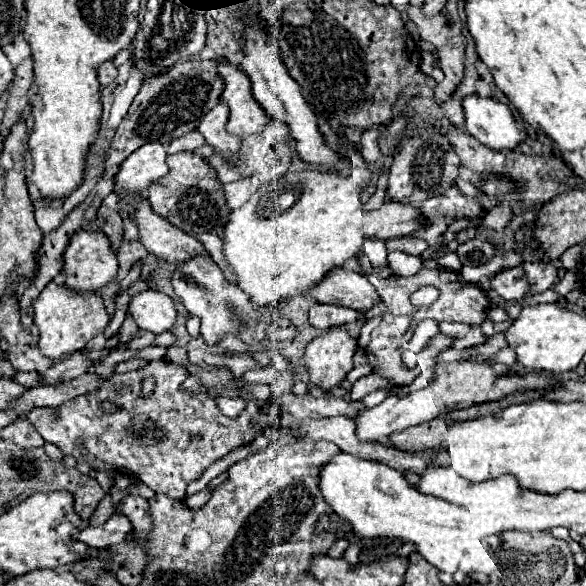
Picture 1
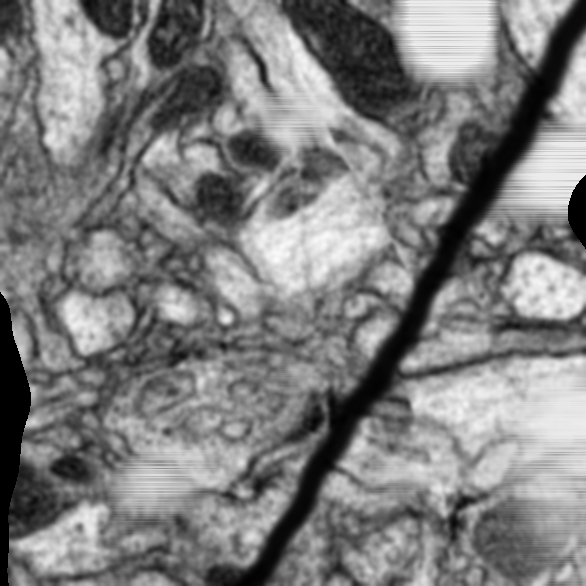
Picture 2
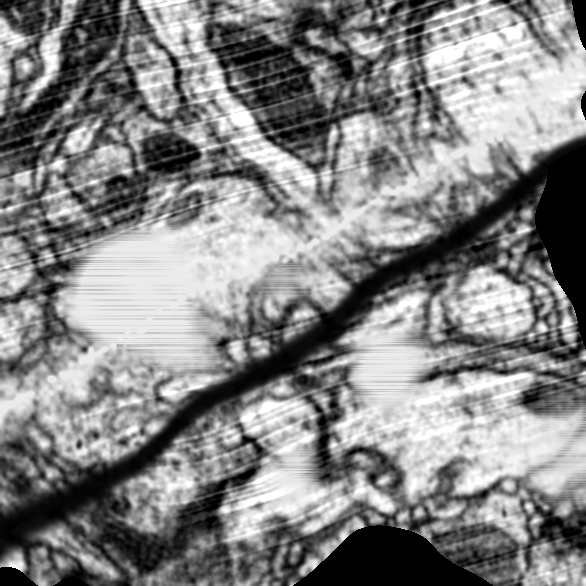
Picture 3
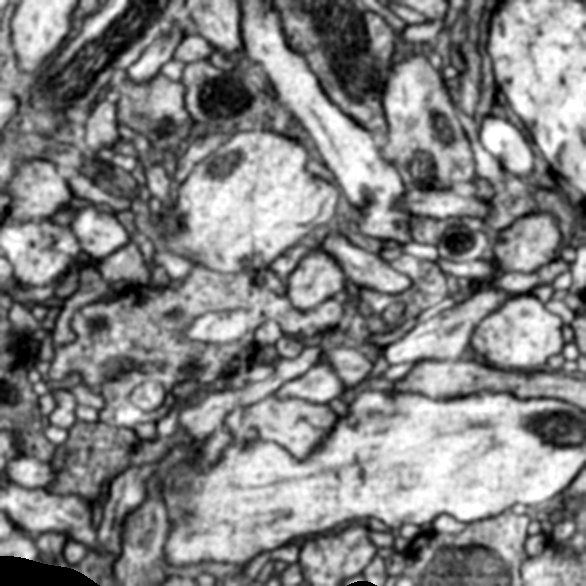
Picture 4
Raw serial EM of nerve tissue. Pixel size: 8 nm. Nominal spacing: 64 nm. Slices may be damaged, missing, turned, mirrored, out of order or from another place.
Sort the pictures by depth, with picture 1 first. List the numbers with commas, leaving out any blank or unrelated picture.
1, 2, 3, 4

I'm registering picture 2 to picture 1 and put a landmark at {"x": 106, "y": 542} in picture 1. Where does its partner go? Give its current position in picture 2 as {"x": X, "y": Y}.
{"x": 157, "y": 542}

